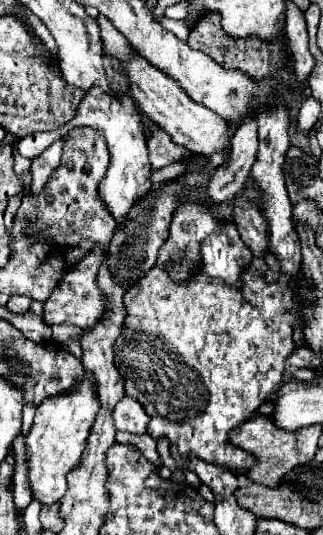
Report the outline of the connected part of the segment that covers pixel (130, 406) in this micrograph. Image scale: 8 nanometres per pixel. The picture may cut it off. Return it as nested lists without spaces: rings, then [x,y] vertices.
[[[127,395],[121,399],[119,405],[115,405],[113,419],[115,419],[115,427],[119,431],[129,431],[135,435],[143,435],[147,431],[147,423],[149,423],[143,407]]]

